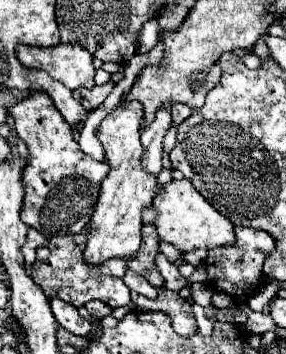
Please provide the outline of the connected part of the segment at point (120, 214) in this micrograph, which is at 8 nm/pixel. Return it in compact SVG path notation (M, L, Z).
M122 95L120 103L104 117L100 127L96 129L96 137L102 141L106 149L106 163L110 165L110 173L102 181L100 197L94 207L94 215L90 219L90 235L84 251L84 259L92 265L100 265L110 257L128 259L136 255L142 241L142 211L150 209L154 197L162 191L156 183L156 175L150 175L142 167L142 143L140 129L144 123L144 107L134 101L126 103L126 95Z

